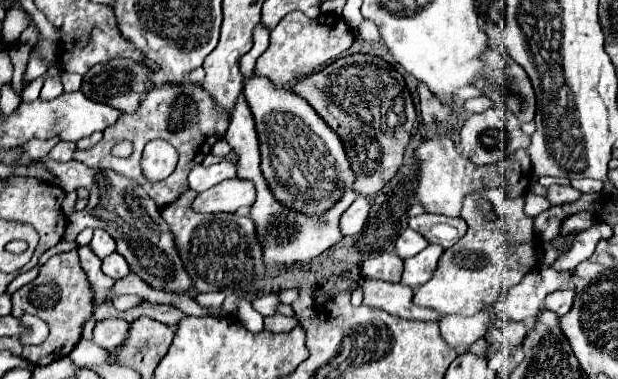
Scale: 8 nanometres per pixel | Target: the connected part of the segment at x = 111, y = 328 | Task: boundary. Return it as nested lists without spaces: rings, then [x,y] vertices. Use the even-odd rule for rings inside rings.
[[[106,319],[106,321],[96,323],[92,339],[96,345],[114,353],[122,345],[122,341],[126,341],[128,329],[130,329],[130,325],[122,319]]]

